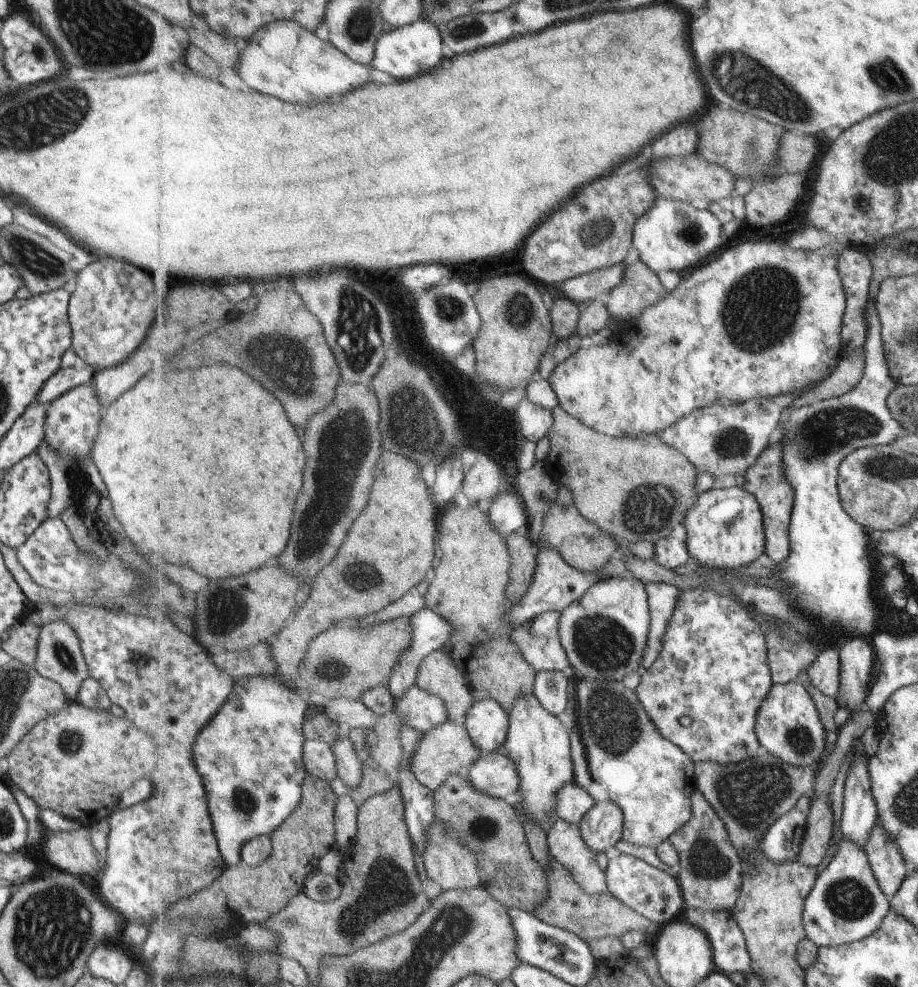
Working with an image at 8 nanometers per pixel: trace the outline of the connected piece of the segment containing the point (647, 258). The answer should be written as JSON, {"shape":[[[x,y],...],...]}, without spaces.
{"shape":[[[659,197],[651,210],[638,218],[634,226],[634,254],[657,272],[685,272],[705,264],[711,256],[719,254],[719,248],[727,241],[722,222],[710,210],[679,199]]]}

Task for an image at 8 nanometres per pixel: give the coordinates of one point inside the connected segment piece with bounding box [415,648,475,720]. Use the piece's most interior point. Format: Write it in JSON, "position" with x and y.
{"position":[439,674]}

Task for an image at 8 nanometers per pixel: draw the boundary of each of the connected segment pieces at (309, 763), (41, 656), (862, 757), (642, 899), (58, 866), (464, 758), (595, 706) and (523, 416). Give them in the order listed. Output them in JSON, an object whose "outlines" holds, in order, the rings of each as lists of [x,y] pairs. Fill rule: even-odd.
{"outlines":[[[[319,739],[307,740],[305,744],[304,762],[309,775],[336,780],[338,762],[331,746]]],[[[49,620],[39,627],[39,636],[36,640],[36,657],[33,665],[42,677],[55,681],[69,700],[75,700],[81,681],[88,676],[75,630],[71,630],[71,624],[67,624],[63,620]]],[[[860,738],[855,739],[849,748],[852,758],[843,784],[839,826],[841,839],[853,841],[863,851],[864,842],[876,818],[876,808],[869,786],[868,757]]],[[[627,853],[611,854],[606,870],[608,890],[621,902],[653,922],[665,924],[682,916],[686,902],[677,878],[666,870]]],[[[88,826],[72,832],[44,830],[43,854],[52,864],[54,872],[65,871],[74,876],[99,876],[99,866],[88,839]]],[[[451,720],[424,733],[416,757],[410,761],[410,769],[416,777],[432,791],[436,791],[451,775],[464,772],[467,774],[472,764],[483,755],[482,750],[473,742],[465,724],[459,726]]],[[[581,676],[575,684],[575,718],[589,774],[605,786],[609,798],[622,808],[625,814],[622,838],[636,845],[657,848],[691,820],[692,797],[697,790],[696,762],[680,746],[661,734],[637,696],[637,690],[629,690],[622,681],[587,681]]],[[[525,398],[519,403],[515,413],[519,414],[518,426],[527,440],[538,441],[543,436],[549,436],[554,425],[552,411],[531,402],[529,398]]]]}

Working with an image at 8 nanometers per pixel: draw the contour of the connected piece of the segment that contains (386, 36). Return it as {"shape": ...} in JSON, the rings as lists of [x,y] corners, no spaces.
{"shape":[[[421,18],[417,22],[387,30],[380,35],[373,67],[386,72],[396,80],[404,81],[437,68],[447,55],[448,50],[444,44],[442,32],[433,21]]]}

